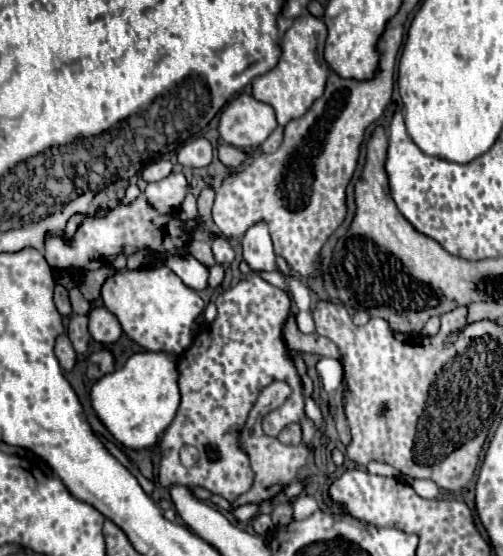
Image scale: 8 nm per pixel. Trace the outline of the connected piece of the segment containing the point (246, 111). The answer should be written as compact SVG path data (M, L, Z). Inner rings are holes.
M238 94L224 106L218 130L222 140L236 148L256 148L276 126L272 106L252 98L250 94Z

